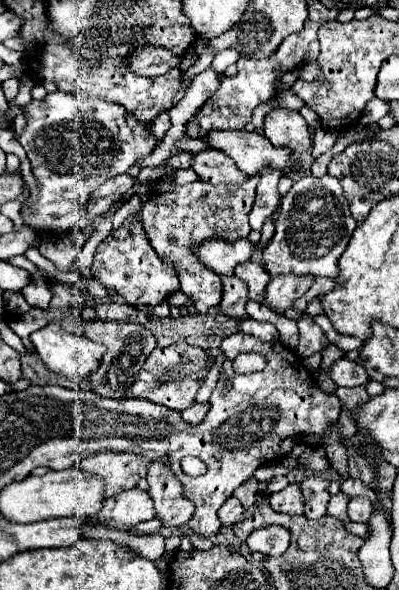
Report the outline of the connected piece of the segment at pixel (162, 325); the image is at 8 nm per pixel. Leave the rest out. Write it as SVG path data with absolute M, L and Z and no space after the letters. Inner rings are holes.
M211 309L207 315L187 313L181 317L165 317L165 319L147 319L145 323L157 339L157 347L167 347L177 341L185 341L187 345L213 349L227 335L239 331L239 321L231 321L223 317L219 309Z

